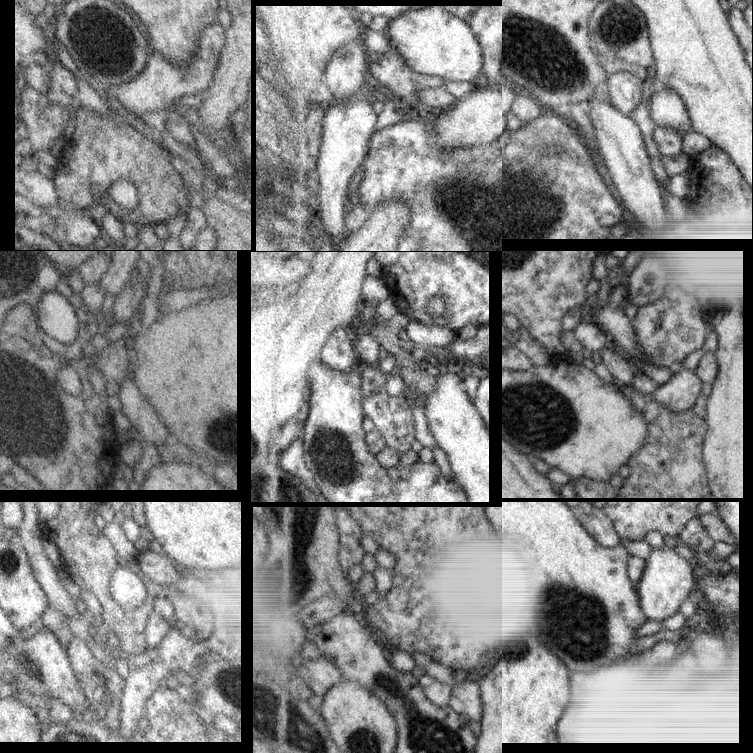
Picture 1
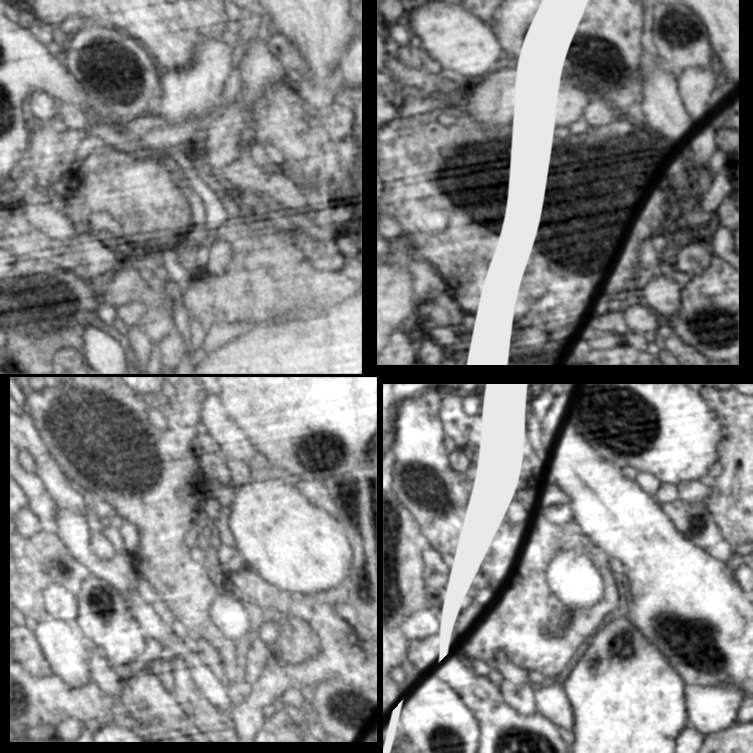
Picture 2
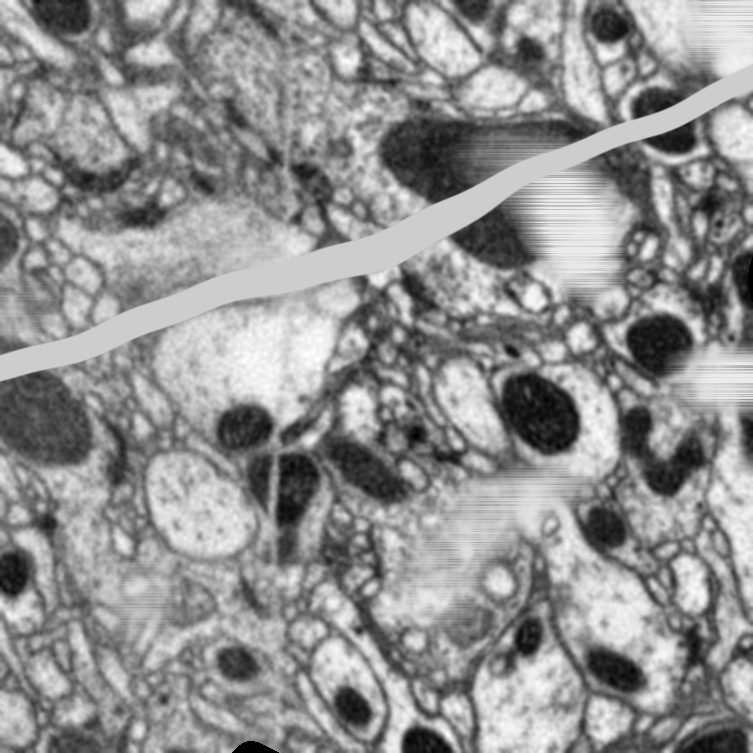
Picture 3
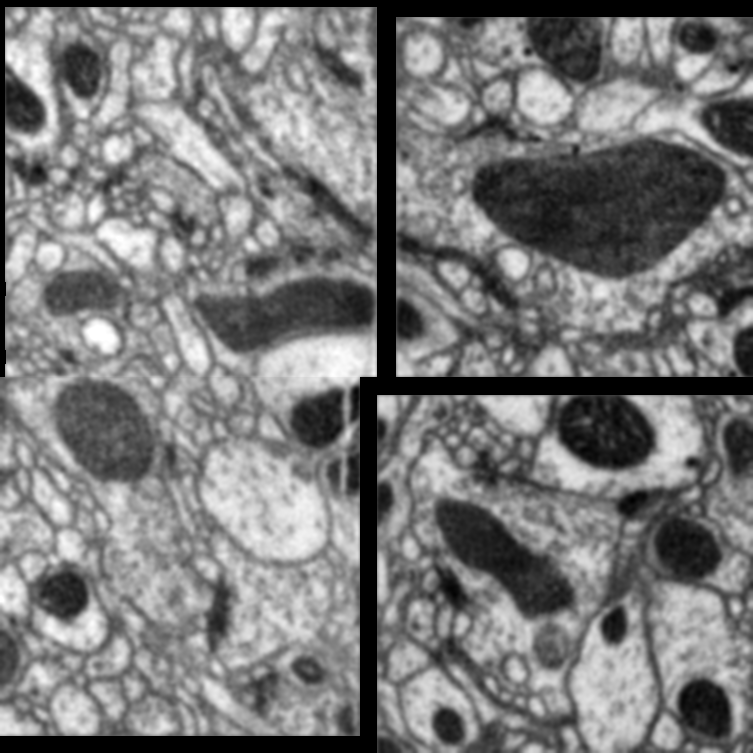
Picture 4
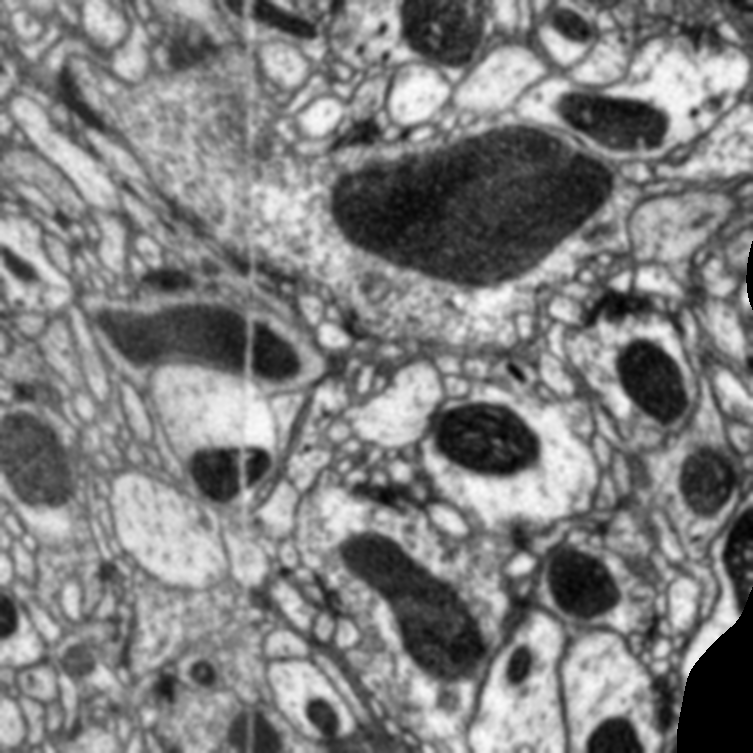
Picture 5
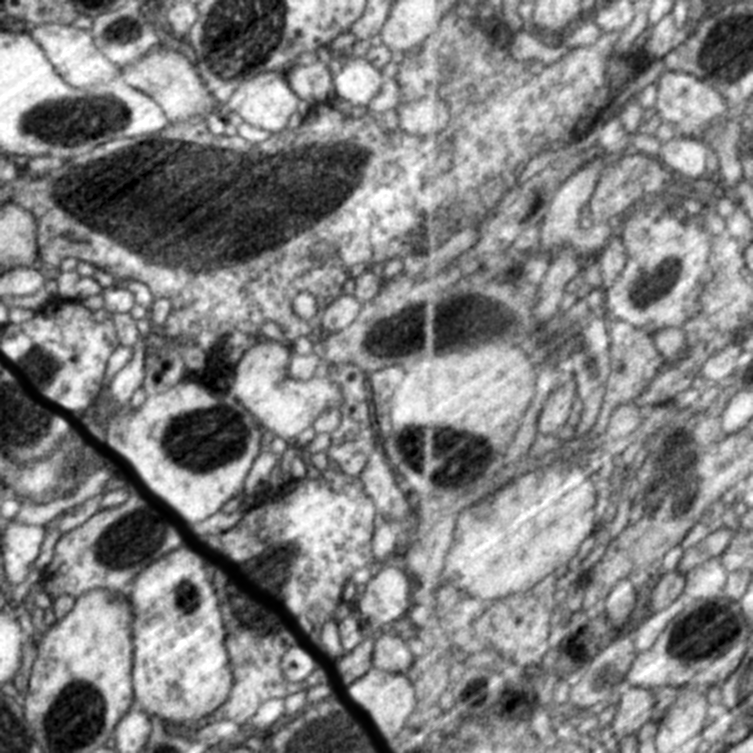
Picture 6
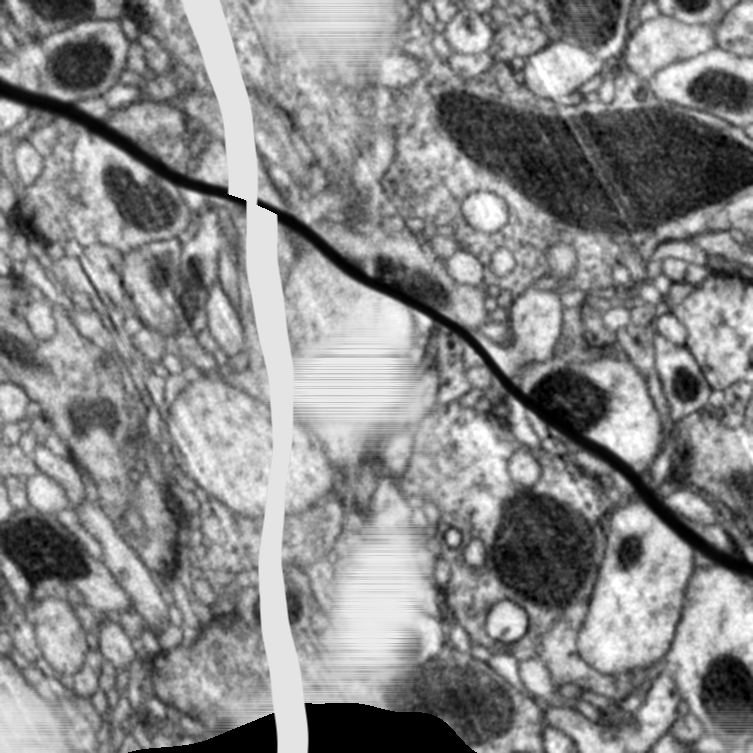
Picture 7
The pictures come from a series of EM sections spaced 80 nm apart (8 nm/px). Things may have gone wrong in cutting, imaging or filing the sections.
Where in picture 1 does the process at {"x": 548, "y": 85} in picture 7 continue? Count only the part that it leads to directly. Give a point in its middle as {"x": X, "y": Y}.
{"x": 432, "y": 42}

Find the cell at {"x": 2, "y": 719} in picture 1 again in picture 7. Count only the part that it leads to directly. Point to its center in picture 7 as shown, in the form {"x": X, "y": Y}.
{"x": 62, "y": 640}

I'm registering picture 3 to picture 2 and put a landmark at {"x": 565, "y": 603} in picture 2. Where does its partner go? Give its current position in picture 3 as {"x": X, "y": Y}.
{"x": 480, "y": 602}

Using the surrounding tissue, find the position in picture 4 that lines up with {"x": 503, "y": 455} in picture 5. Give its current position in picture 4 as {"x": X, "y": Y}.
{"x": 610, "y": 445}

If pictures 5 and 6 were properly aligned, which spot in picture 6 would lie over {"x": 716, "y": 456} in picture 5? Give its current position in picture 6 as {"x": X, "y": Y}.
{"x": 17, "y": 401}

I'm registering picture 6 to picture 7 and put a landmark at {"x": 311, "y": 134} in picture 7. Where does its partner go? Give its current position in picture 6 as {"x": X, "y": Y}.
{"x": 496, "y": 187}

